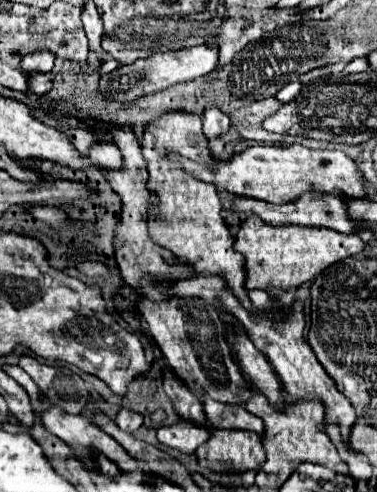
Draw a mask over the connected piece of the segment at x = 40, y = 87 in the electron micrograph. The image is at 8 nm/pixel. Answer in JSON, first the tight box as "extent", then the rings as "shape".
{"extent":[28,73,52,97],"shape":[[[32,73],[32,79],[30,79],[30,85],[28,85],[28,91],[32,95],[38,95],[42,97],[44,93],[48,93],[52,89],[52,81],[48,75],[44,73]]]}

